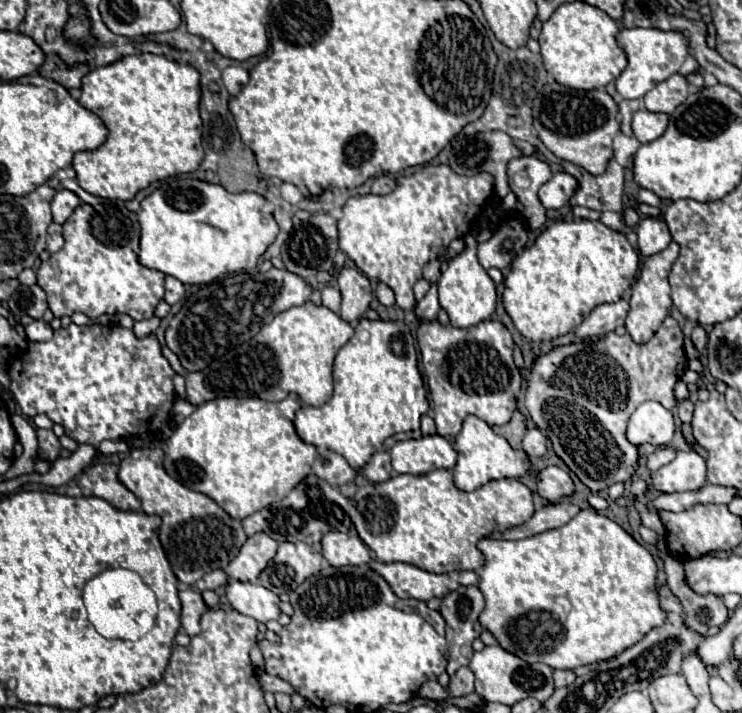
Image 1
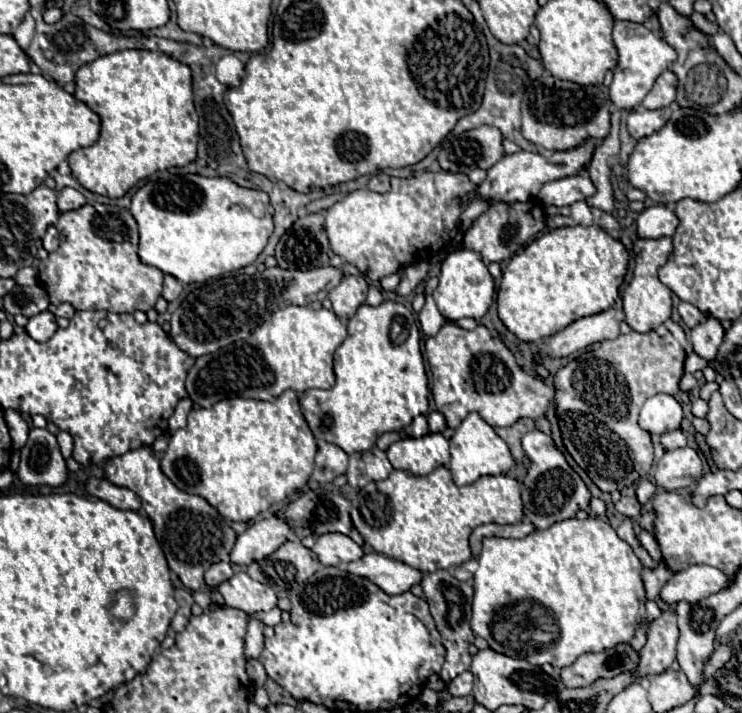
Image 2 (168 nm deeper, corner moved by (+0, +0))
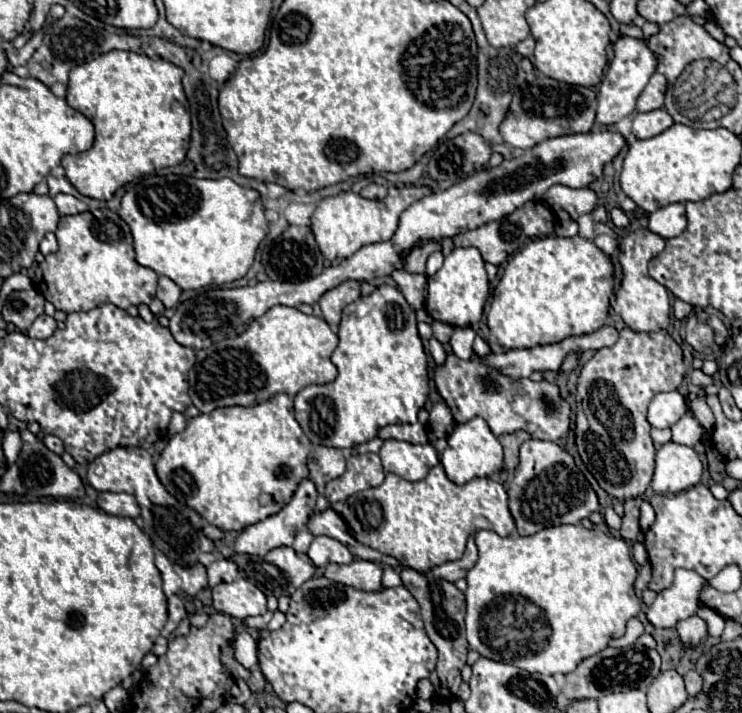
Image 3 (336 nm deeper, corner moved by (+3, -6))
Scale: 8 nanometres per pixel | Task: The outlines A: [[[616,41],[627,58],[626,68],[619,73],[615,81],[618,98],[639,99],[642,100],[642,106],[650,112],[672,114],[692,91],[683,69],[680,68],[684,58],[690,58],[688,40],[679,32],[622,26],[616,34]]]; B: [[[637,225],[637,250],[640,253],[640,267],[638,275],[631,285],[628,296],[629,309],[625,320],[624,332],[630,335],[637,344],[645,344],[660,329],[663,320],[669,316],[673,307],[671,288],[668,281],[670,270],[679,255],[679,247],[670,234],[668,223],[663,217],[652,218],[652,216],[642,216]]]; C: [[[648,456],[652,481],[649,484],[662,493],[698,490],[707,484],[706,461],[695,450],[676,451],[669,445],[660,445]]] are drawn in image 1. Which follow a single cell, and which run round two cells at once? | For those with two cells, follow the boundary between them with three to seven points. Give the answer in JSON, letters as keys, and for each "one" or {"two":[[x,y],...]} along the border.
{"A":{"two":[[681,72],[672,73],[657,83],[642,99]]},"B":{"two":[[671,239],[665,248],[652,255],[640,258]]},"C":{"two":[[677,452],[670,461],[650,474]]}}

